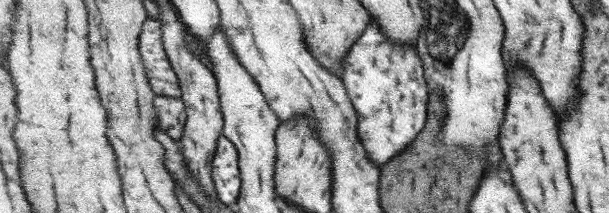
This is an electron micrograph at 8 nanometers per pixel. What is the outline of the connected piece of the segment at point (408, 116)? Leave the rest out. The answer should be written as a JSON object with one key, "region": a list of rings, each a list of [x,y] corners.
{"region":[[[374,17],[347,57],[343,59],[342,80],[359,115],[359,132],[369,158],[379,167],[410,148],[429,120],[429,84],[423,59],[416,45],[390,41]]]}

